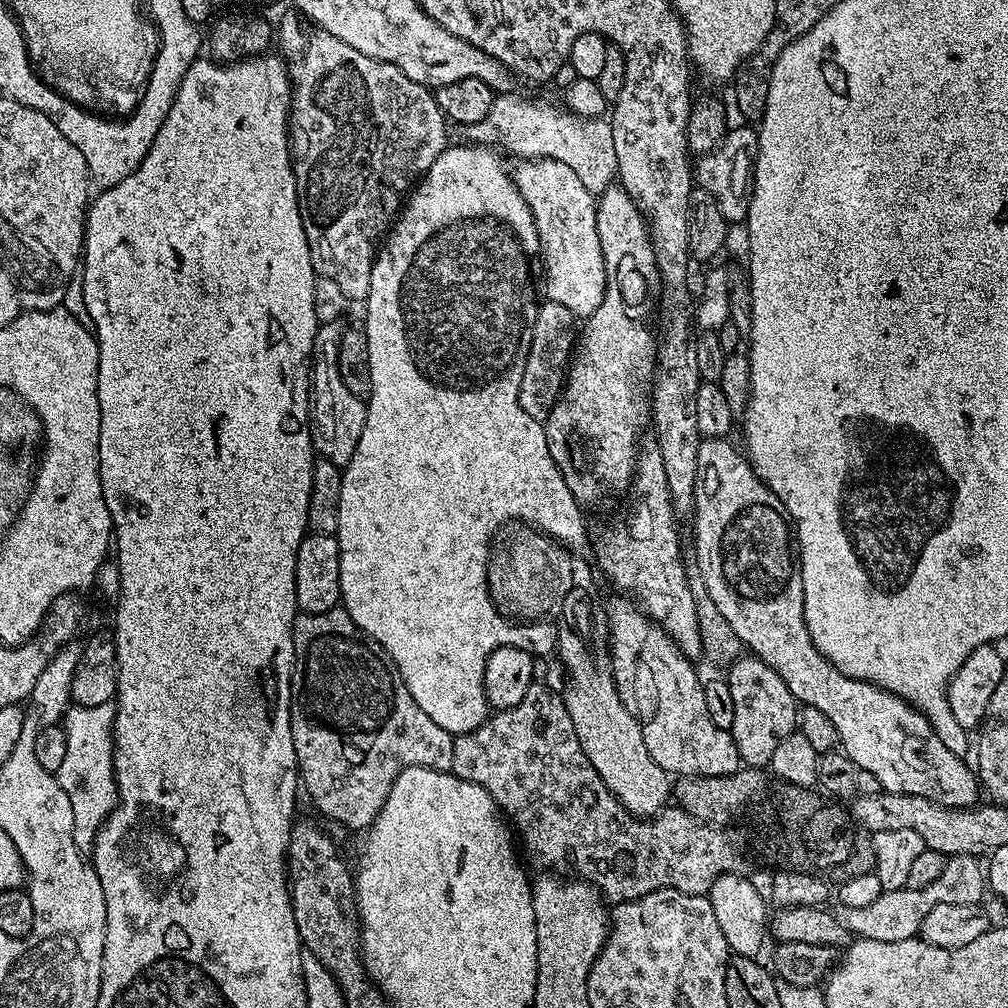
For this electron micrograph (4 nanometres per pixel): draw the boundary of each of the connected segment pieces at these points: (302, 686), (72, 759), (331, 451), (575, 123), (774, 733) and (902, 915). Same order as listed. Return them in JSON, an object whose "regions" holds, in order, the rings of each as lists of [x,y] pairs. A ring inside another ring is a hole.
{"regions":[[[[337,606],[335,608],[331,608],[330,610],[326,610],[322,614],[310,614],[309,612],[300,612],[296,617],[296,621],[292,624],[292,641],[294,642],[294,658],[296,661],[292,664],[292,709],[290,710],[290,730],[292,731],[292,741],[294,742],[294,754],[296,755],[296,762],[298,765],[298,780],[302,785],[303,791],[304,788],[308,791],[308,796],[312,799],[312,804],[317,808],[318,811],[321,812],[322,815],[325,816],[328,820],[333,820],[336,824],[341,824],[344,828],[361,828],[361,830],[367,830],[371,828],[372,823],[378,818],[378,814],[382,810],[382,806],[386,802],[386,798],[390,794],[390,790],[394,786],[394,782],[398,778],[398,774],[403,771],[404,768],[433,768],[434,770],[438,770],[439,772],[446,772],[451,769],[452,759],[454,758],[454,746],[453,735],[446,730],[442,730],[442,726],[438,726],[438,722],[434,722],[434,718],[430,718],[425,712],[421,710],[418,706],[418,702],[414,702],[414,698],[410,694],[410,690],[406,686],[406,682],[402,682],[402,678],[400,677],[400,672],[396,668],[395,664],[393,664],[392,660],[389,658],[386,653],[384,653],[384,649],[380,647],[378,644],[373,644],[369,642],[364,633],[361,632],[360,628],[356,623],[352,621],[350,618],[350,614],[343,606]]],[[[115,703],[102,706],[69,707],[64,713],[62,727],[64,730],[64,745],[66,754],[62,758],[62,766],[54,773],[57,782],[66,790],[66,798],[70,798],[70,806],[74,810],[74,842],[82,853],[91,853],[92,843],[96,840],[98,830],[106,822],[106,818],[115,810],[116,779],[112,773],[112,723],[116,717]]],[[[339,323],[323,325],[316,333],[316,346],[310,361],[310,427],[315,455],[343,466],[350,462],[350,458],[362,438],[362,426],[366,422],[368,414],[365,401],[350,394],[350,390],[346,390],[346,382],[342,382],[342,374],[338,370],[338,346],[341,335],[342,328]]],[[[500,94],[493,99],[490,106],[490,114],[486,114],[486,118],[482,118],[482,122],[474,122],[467,125],[463,129],[465,141],[471,142],[477,146],[487,146],[492,150],[499,150],[501,153],[509,152],[510,155],[516,156],[523,160],[557,160],[566,166],[570,166],[570,170],[574,170],[574,174],[578,174],[578,179],[582,181],[582,186],[586,186],[586,190],[590,190],[594,194],[604,192],[605,189],[613,187],[614,181],[617,179],[616,175],[616,155],[614,154],[614,138],[612,137],[612,125],[607,119],[601,118],[599,120],[581,120],[579,116],[565,114],[563,111],[555,112],[552,108],[547,108],[544,104],[539,104],[536,100],[523,100],[522,97],[516,96],[517,94]]],[[[751,654],[741,655],[740,659],[727,669],[726,679],[730,686],[730,694],[734,697],[734,726],[730,729],[732,741],[736,744],[736,749],[741,761],[750,768],[767,769],[774,758],[774,750],[782,743],[782,738],[786,738],[791,732],[798,728],[798,701],[793,696],[791,690],[782,682],[782,678],[766,662],[762,662],[758,657]]],[[[950,856],[944,861],[944,869],[942,874],[938,874],[938,878],[934,878],[934,882],[930,882],[930,886],[922,886],[921,888],[899,888],[893,892],[881,892],[875,902],[870,902],[870,906],[858,906],[857,908],[844,908],[839,913],[839,919],[845,928],[849,928],[861,940],[877,940],[878,942],[902,942],[903,940],[911,940],[919,937],[920,927],[926,918],[926,914],[930,914],[930,910],[934,910],[934,906],[966,906],[967,904],[980,904],[986,896],[986,868],[983,863],[975,856]]]]}

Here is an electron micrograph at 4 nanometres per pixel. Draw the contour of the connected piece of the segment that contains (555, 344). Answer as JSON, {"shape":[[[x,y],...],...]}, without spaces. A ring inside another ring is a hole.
{"shape":[[[545,299],[536,309],[534,334],[529,339],[526,366],[520,374],[518,402],[522,411],[530,418],[538,422],[547,421],[548,415],[560,401],[577,340],[577,317],[570,310],[566,310],[566,306]]]}

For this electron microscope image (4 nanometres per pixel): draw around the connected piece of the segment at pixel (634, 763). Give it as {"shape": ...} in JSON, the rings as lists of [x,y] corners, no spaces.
{"shape":[[[567,638],[561,639],[561,641],[561,644],[560,641],[558,644],[558,652],[560,648],[560,660],[562,663],[568,664],[569,676],[568,692],[563,693],[563,698],[565,704],[568,705],[570,722],[574,722],[574,734],[578,734],[578,742],[582,742],[582,750],[586,754],[586,758],[590,758],[590,766],[594,766],[594,770],[598,770],[602,782],[606,782],[606,786],[612,791],[614,798],[618,798],[618,802],[630,815],[641,818],[655,816],[670,800],[669,773],[664,772],[662,766],[658,766],[658,762],[654,762],[654,758],[650,758],[650,750],[646,750],[646,742],[642,738],[640,721],[637,720],[635,711],[627,703],[620,704],[622,692],[615,679],[608,674],[605,674],[604,677],[595,676],[590,669],[583,668],[579,658],[576,657],[576,653],[581,651],[578,642]]]}

